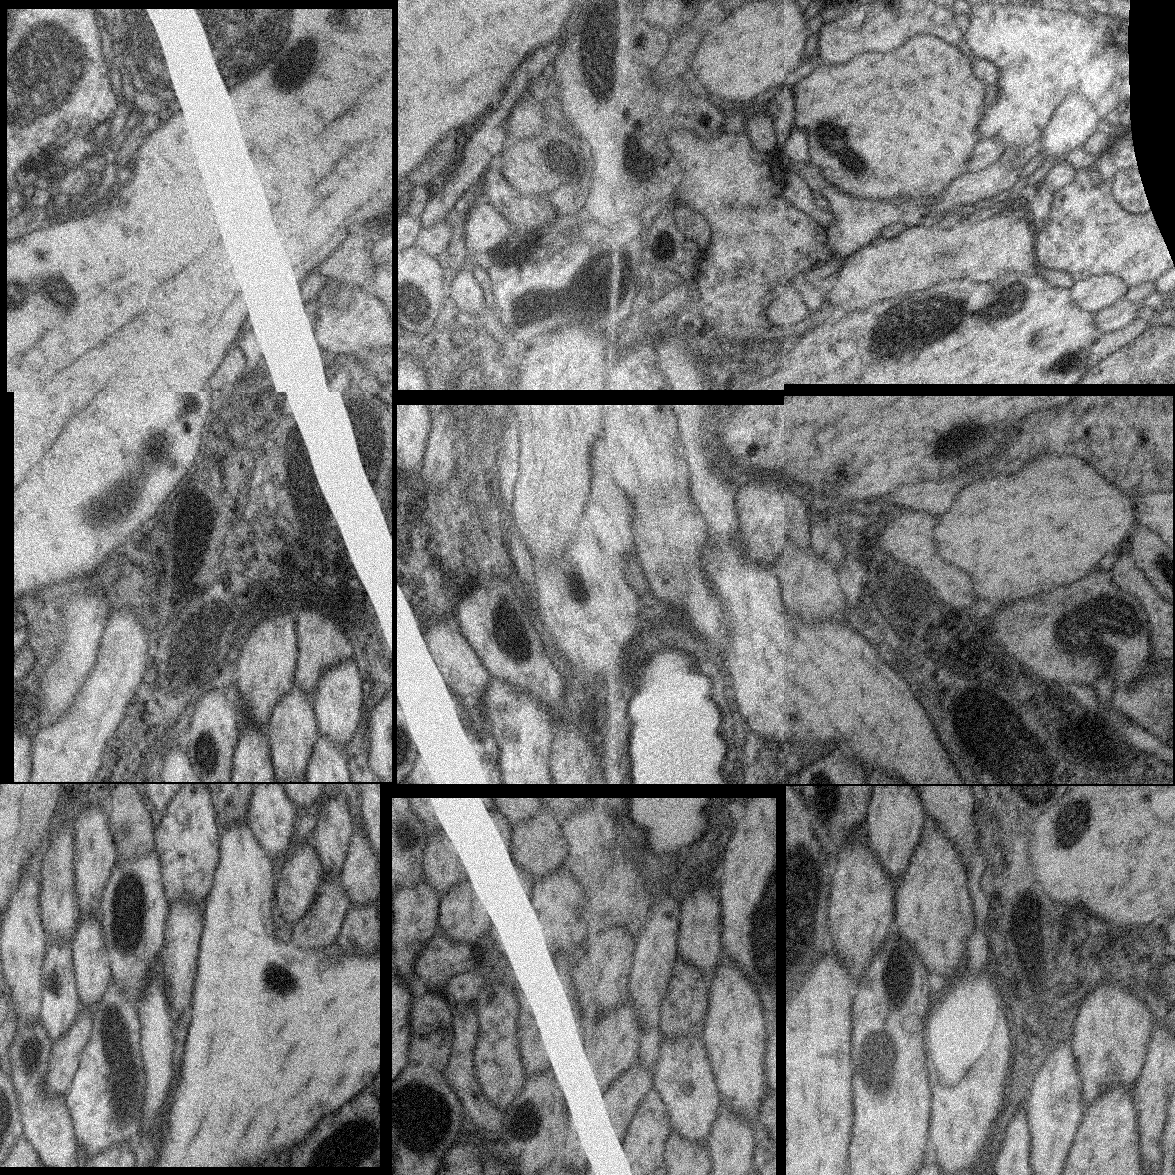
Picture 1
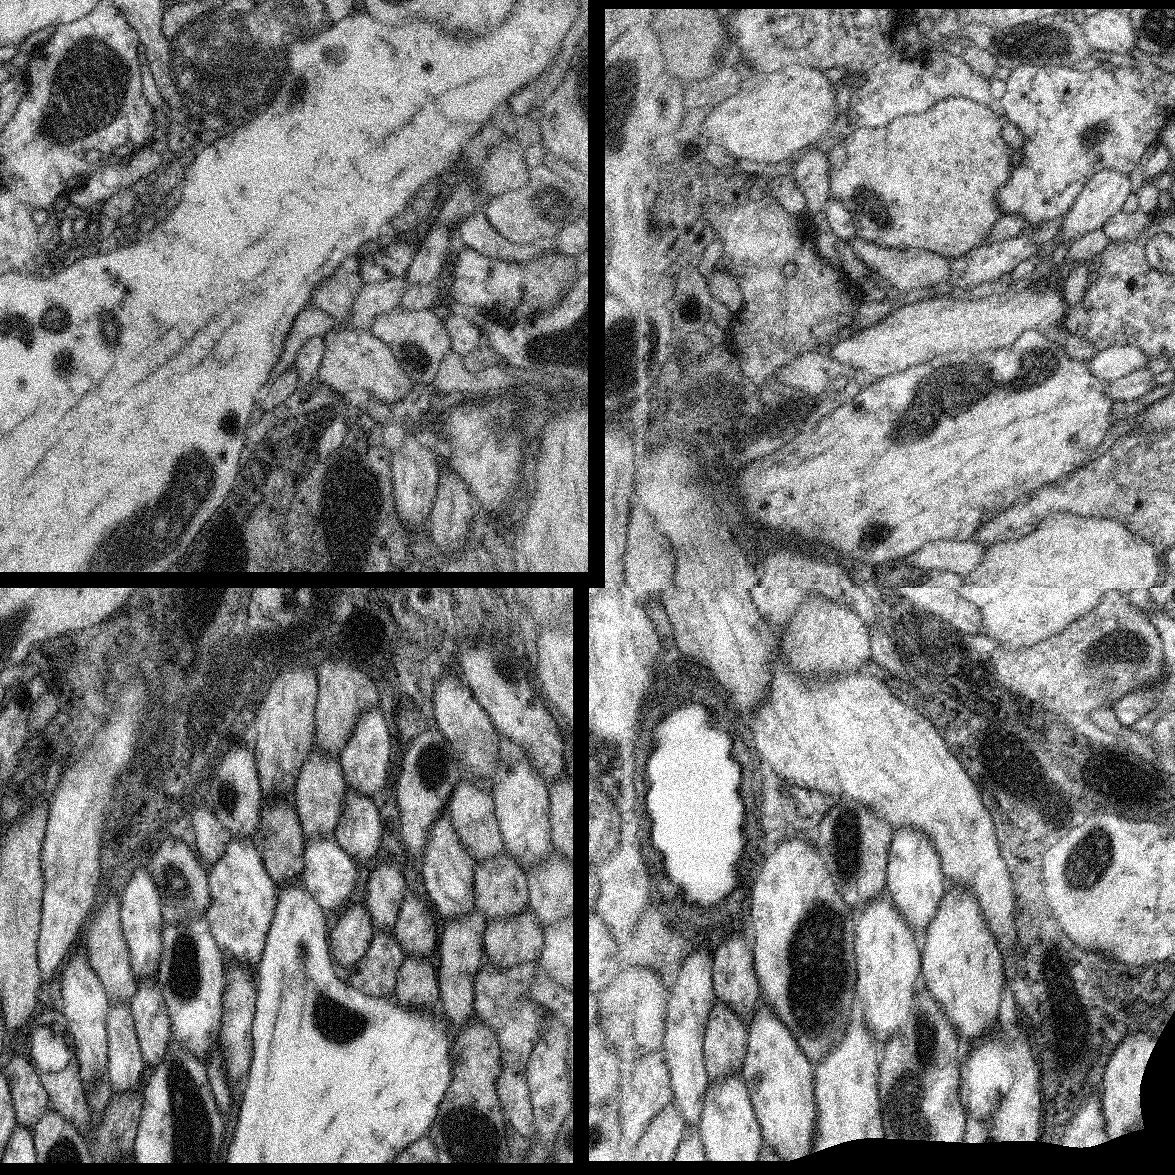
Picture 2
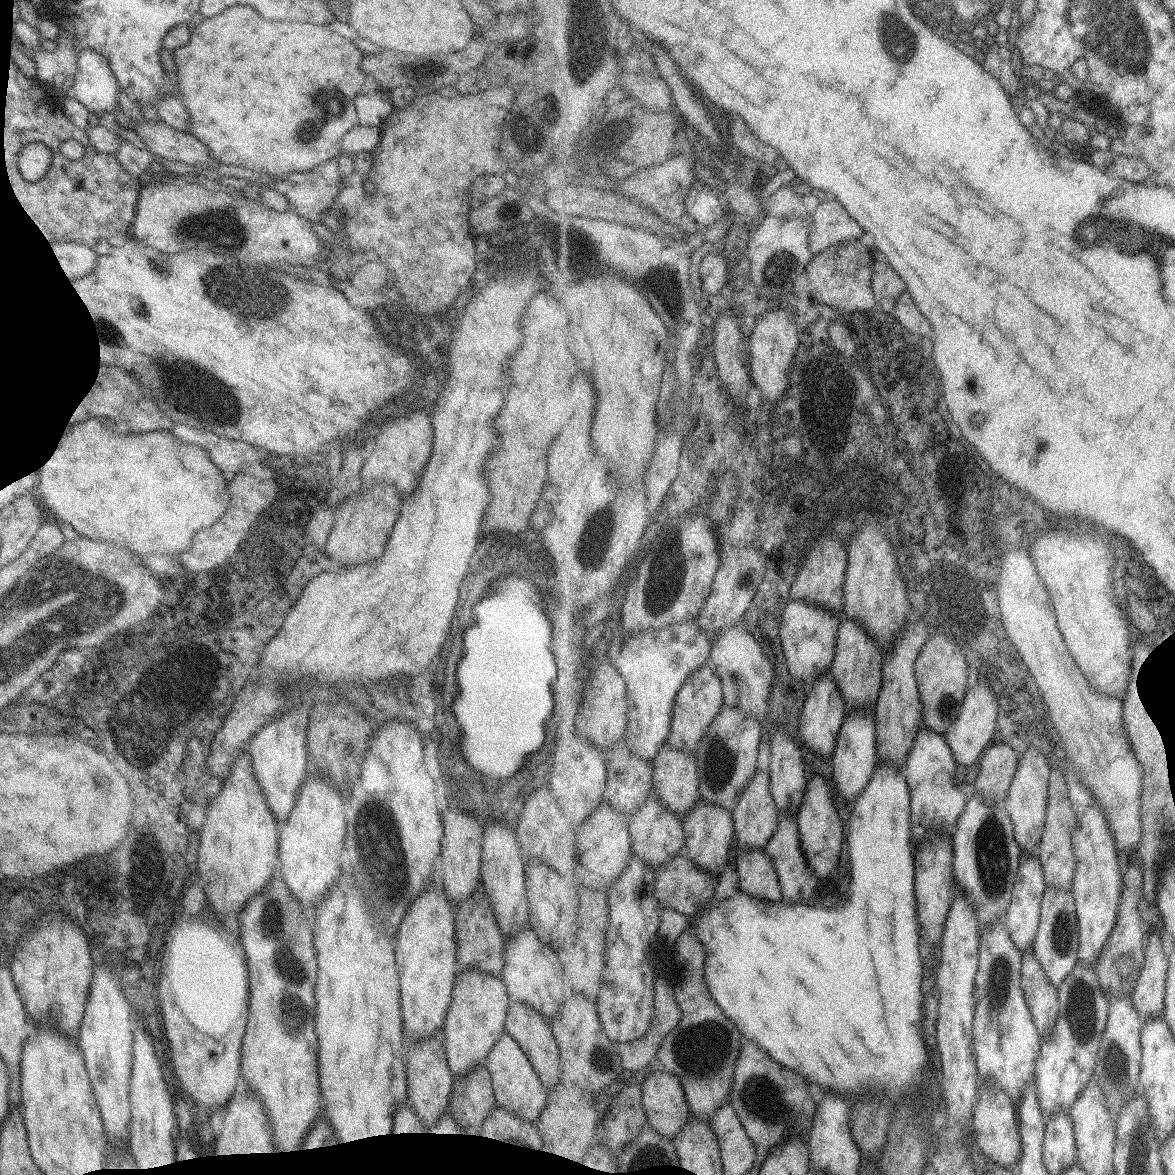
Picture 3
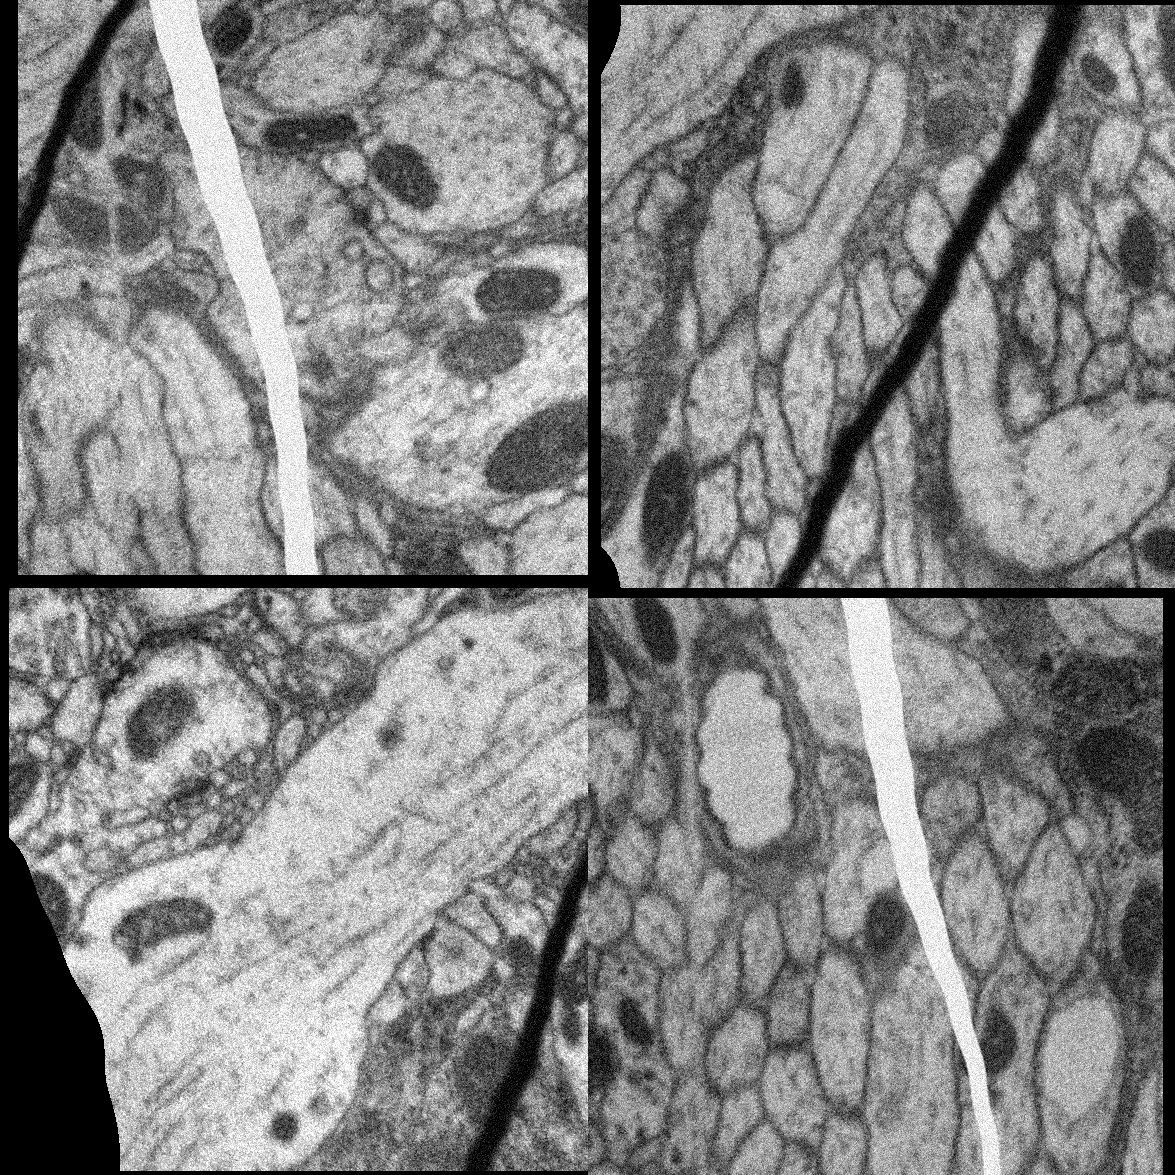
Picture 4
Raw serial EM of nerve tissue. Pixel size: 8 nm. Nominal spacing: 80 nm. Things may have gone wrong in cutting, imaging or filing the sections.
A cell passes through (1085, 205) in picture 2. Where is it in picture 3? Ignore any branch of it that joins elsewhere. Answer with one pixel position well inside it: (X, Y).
(94, 88)

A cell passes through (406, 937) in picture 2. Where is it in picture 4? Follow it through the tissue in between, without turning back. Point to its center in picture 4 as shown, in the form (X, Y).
(1105, 303)

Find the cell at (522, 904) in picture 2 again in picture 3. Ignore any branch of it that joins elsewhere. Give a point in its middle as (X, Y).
(675, 780)

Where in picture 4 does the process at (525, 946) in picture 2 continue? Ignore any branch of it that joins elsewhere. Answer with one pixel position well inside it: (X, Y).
(603, 914)

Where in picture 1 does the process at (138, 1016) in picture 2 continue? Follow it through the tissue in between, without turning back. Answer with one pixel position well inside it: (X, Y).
(89, 960)

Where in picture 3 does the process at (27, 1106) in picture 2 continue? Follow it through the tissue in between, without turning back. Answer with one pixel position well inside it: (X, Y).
(1149, 997)

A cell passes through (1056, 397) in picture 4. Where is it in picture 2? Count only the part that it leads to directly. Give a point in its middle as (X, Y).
(375, 975)

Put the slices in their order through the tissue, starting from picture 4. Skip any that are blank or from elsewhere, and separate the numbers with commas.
4, 3, 1, 2

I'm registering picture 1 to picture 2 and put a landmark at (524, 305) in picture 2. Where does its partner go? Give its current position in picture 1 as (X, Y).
(521, 260)

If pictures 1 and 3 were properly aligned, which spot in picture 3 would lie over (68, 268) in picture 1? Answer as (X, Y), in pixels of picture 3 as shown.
(1076, 215)

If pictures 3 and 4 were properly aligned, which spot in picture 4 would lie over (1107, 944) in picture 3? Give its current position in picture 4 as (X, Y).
(797, 474)

